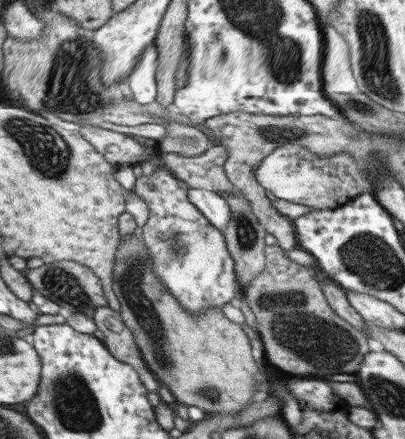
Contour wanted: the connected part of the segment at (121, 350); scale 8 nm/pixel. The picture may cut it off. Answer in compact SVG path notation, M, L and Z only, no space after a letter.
M98 307L92 312L93 321L98 331L103 333L104 343L109 352L119 363L130 365L138 373L140 383L149 391L156 391L161 385L156 377L143 363L143 355L140 355L139 347L135 343L135 337L131 330L122 321L115 320L112 309Z

